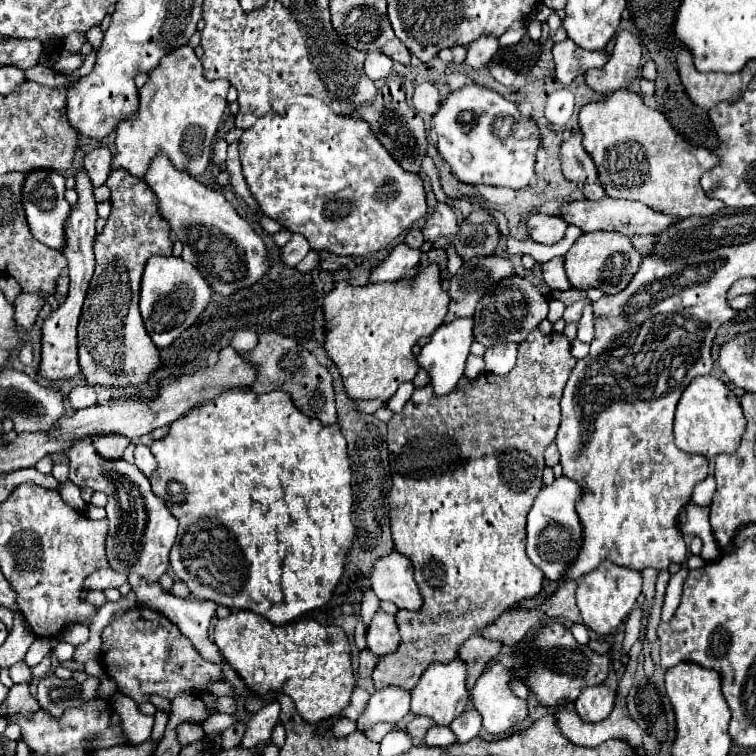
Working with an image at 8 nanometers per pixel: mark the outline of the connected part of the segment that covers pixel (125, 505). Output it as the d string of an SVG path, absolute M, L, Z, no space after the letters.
M76 442L72 450L66 454L70 458L70 482L78 488L90 486L92 490L104 490L108 492L108 538L106 538L106 550L108 550L108 564L110 568L122 572L122 574L144 574L146 578L160 580L160 576L168 570L170 560L168 554L176 542L176 528L178 522L172 518L170 510L156 498L156 494L150 488L148 478L126 460L120 462L108 462L100 458L88 442Z

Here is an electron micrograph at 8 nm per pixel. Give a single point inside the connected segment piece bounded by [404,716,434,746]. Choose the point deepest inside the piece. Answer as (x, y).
(417, 728)

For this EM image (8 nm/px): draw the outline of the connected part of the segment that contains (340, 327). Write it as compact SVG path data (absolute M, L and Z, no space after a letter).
M428 266L410 280L394 284L350 286L338 282L322 300L324 312L324 348L338 366L348 398L386 402L398 390L400 382L408 382L420 370L414 360L412 346L422 336L430 336L448 312L450 296L440 286L440 270Z

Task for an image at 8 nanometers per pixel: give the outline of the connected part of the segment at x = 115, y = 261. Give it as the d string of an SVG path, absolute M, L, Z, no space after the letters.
M128 170L110 172L106 186L112 190L112 212L106 226L94 238L96 270L84 300L78 324L78 362L90 386L118 386L142 390L148 378L164 366L158 348L148 336L140 310L140 280L150 256L172 254L168 224L158 218L158 206L152 190Z

